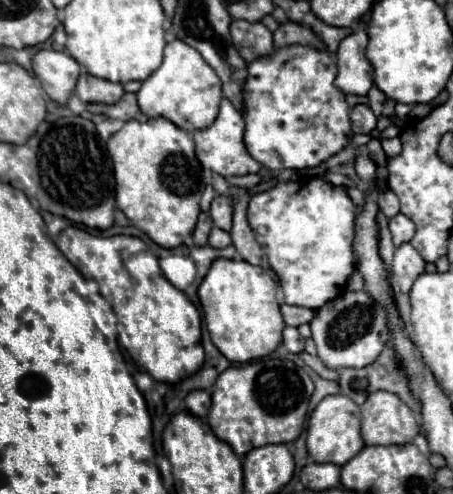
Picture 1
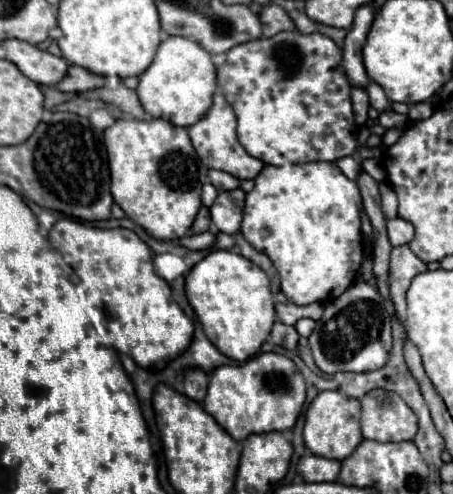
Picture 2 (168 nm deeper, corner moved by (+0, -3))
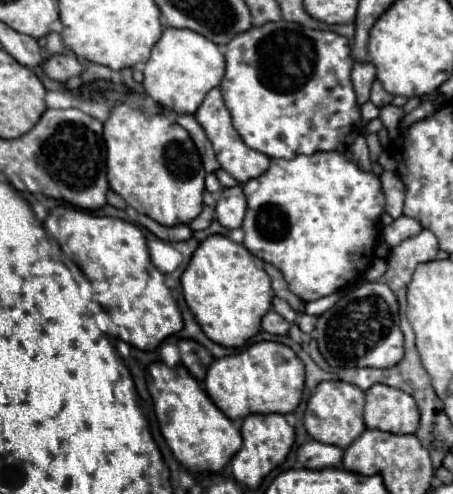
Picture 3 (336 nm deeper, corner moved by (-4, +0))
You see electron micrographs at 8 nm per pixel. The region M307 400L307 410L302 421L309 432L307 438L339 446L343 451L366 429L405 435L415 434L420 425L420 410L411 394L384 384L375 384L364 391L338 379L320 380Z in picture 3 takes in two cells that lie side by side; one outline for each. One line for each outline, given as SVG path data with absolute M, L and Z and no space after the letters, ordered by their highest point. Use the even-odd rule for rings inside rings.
M320 380L320 383L313 389L313 392L307 396L307 410L305 410L304 420L307 438L339 446L345 451L351 443L355 442L366 430L364 422L364 406L366 402L366 391L347 382L335 380Z
M384 384L366 390L364 422L368 430L391 434L415 434L420 425L420 410L411 394Z

